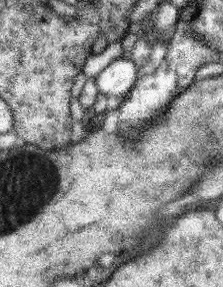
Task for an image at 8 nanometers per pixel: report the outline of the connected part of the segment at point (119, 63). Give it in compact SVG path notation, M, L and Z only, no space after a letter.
M131 59L113 60L95 76L98 93L104 96L126 93L135 82L135 69Z

